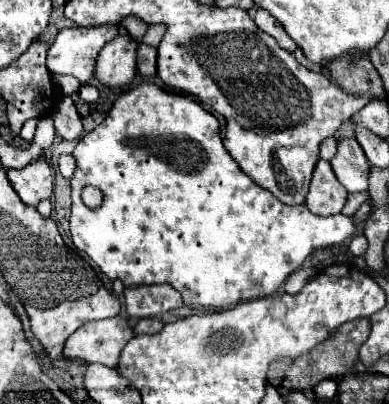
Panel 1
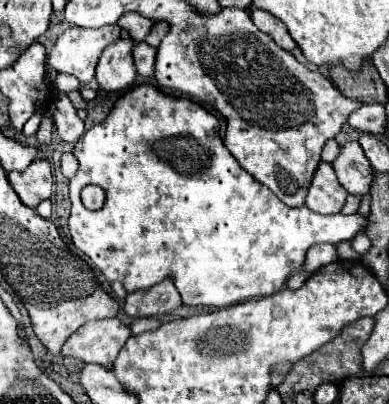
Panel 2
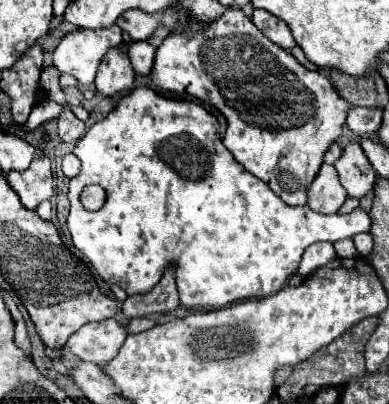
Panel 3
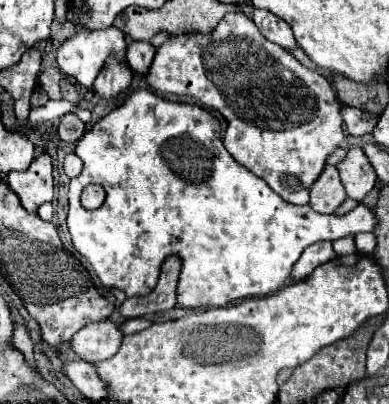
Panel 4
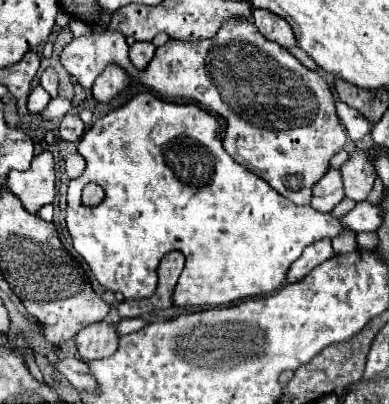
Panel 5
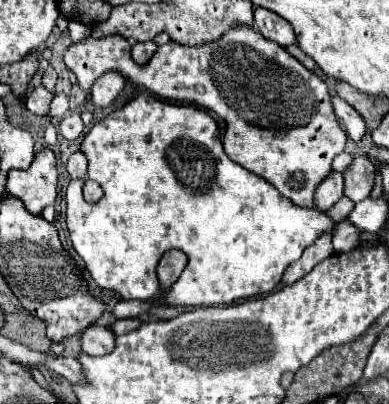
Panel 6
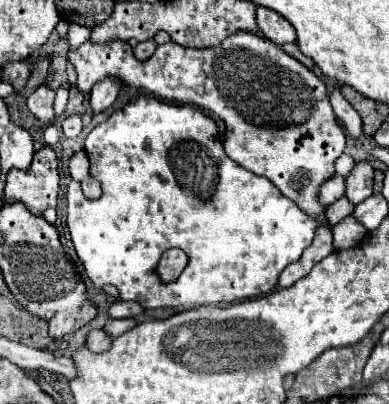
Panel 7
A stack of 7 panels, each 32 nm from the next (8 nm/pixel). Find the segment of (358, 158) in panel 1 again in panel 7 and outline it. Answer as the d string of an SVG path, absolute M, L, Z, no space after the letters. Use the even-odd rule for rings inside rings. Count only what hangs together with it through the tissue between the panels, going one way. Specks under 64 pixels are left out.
M356 162L354 170L346 178L346 198L352 204L364 202L372 194L372 166L368 162Z

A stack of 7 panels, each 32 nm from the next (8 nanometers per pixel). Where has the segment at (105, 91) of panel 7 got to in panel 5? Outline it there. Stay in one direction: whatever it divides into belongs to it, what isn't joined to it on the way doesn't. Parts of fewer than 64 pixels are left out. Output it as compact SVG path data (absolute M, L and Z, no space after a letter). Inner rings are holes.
M106 68L92 86L92 96L96 102L106 104L110 102L118 92L122 92L128 86L130 78L126 72L118 72L118 68Z

